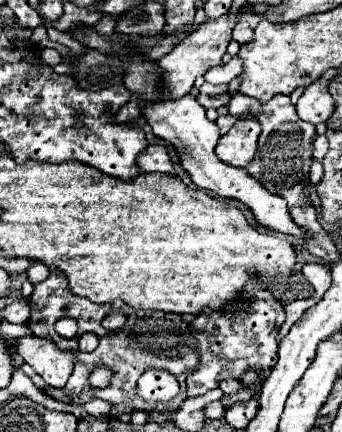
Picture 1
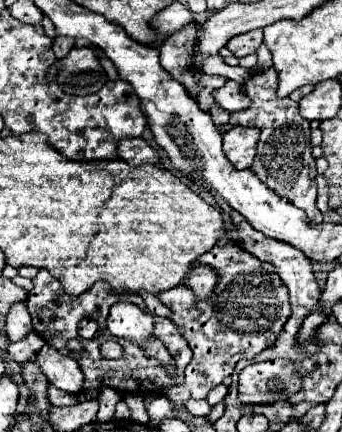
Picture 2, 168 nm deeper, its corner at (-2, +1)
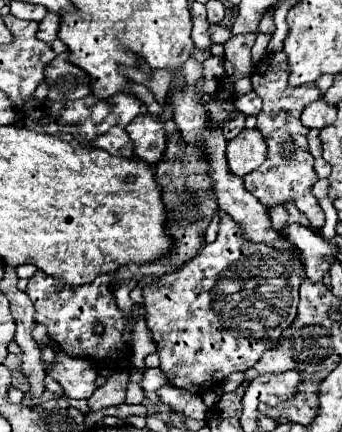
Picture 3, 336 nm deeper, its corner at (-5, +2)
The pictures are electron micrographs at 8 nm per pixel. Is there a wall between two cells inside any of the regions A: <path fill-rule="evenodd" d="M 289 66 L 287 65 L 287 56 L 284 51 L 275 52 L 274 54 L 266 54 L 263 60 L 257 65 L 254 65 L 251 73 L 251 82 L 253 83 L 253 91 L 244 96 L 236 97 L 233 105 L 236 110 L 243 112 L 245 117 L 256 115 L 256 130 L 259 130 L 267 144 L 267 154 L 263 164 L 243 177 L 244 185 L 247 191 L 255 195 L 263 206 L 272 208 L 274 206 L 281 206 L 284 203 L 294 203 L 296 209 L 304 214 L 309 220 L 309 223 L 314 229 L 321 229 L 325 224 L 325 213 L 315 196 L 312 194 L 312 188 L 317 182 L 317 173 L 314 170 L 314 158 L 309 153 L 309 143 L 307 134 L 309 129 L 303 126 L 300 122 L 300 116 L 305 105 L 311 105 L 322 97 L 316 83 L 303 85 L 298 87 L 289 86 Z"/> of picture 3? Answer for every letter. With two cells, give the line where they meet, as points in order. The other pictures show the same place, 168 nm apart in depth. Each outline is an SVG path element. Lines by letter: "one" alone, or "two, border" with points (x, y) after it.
A: two, border (252, 92), (261, 100), (260, 109), (255, 114)

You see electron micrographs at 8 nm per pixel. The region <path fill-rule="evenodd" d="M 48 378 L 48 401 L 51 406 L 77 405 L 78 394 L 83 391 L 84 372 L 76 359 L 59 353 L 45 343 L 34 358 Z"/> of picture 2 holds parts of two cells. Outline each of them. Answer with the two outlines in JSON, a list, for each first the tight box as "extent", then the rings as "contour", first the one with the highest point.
[{"extent":[34,343,84,395],"contour":[[[45,343],[34,358],[48,382],[71,395],[83,391],[84,372],[76,359],[59,353],[55,347]]]},{"extent":[48,383,78,407],"contour":[[[51,383],[48,386],[48,401],[50,401],[51,406],[59,407],[70,407],[71,405],[77,405],[78,395],[71,395],[71,393],[66,393],[58,387],[54,387]]]}]

